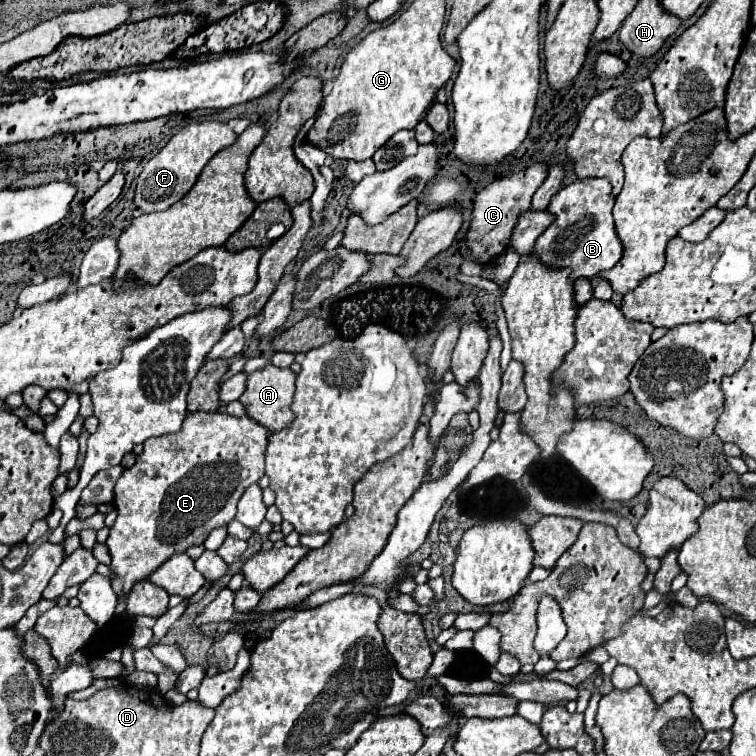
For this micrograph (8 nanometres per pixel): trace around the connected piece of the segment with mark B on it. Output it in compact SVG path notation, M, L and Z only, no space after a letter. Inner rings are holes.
M599 178L575 180L573 184L561 188L547 206L547 210L555 216L555 222L535 242L533 256L539 258L543 266L549 266L553 270L571 268L571 280L577 280L581 276L591 280L599 272L613 268L619 262L623 250L619 238L615 236L615 224L611 214L615 200L609 196L609 192L609 182ZM587 218L591 218L591 224L583 226Z

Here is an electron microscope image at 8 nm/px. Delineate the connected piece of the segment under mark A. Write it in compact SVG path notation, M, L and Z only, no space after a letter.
M269 364L247 376L247 388L241 394L241 404L245 406L249 418L253 418L255 422L265 426L269 432L277 432L283 426L291 424L291 420L295 416L289 408L293 402L293 394L295 394L295 374L289 368L277 368L277 366Z

